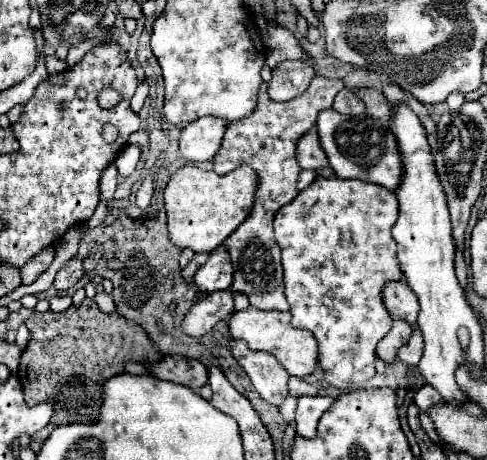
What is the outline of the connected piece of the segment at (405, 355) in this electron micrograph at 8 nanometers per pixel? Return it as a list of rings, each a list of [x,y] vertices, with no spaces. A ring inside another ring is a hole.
[[[415,328],[413,334],[411,334],[411,338],[409,338],[409,342],[399,348],[397,360],[403,362],[403,364],[407,364],[407,366],[417,366],[421,354],[423,354],[423,336],[421,336],[419,328]]]

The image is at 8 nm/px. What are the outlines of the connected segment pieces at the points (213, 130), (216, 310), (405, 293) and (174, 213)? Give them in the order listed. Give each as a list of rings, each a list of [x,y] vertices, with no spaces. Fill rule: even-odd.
[[[199,118],[181,130],[179,150],[189,162],[205,162],[215,156],[221,146],[225,124],[219,118]]]
[[[231,290],[211,292],[189,310],[185,320],[182,321],[182,331],[190,337],[201,337],[207,334],[217,322],[225,320],[233,310],[235,308],[233,308]]]
[[[405,280],[387,282],[383,286],[383,304],[387,312],[391,314],[391,318],[401,318],[409,322],[411,326],[415,324],[417,314],[419,314],[419,302],[417,302],[415,292],[409,288]]]
[[[183,166],[179,168],[165,186],[165,208],[167,208],[167,222],[169,222],[169,240],[179,248],[191,248],[193,252],[213,252],[223,244],[223,240],[247,218],[253,204],[253,194],[257,188],[257,176],[251,168],[237,168],[229,174],[215,174],[205,172],[197,166]]]

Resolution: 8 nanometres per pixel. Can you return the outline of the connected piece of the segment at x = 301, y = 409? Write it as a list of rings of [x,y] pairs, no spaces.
[[[301,396],[295,410],[295,426],[301,438],[315,438],[317,422],[333,404],[331,396]]]

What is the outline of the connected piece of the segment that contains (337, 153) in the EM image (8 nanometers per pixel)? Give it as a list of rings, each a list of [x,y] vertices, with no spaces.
[[[383,104],[383,112],[377,116],[377,122],[367,114],[359,116],[343,116],[335,110],[319,112],[317,132],[319,142],[329,158],[331,168],[339,178],[359,178],[363,182],[373,182],[385,186],[387,190],[395,190],[399,184],[399,152],[395,148],[395,138],[391,140],[391,130],[387,128],[389,106]]]

